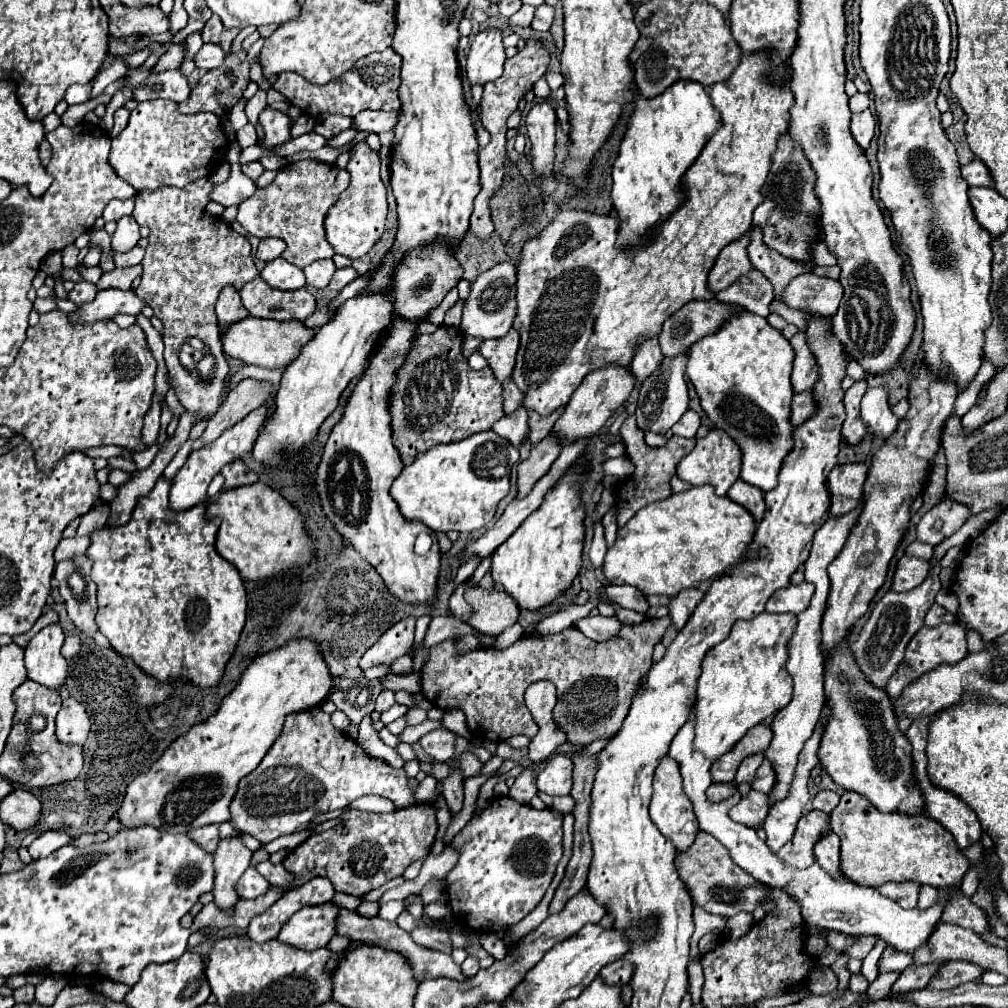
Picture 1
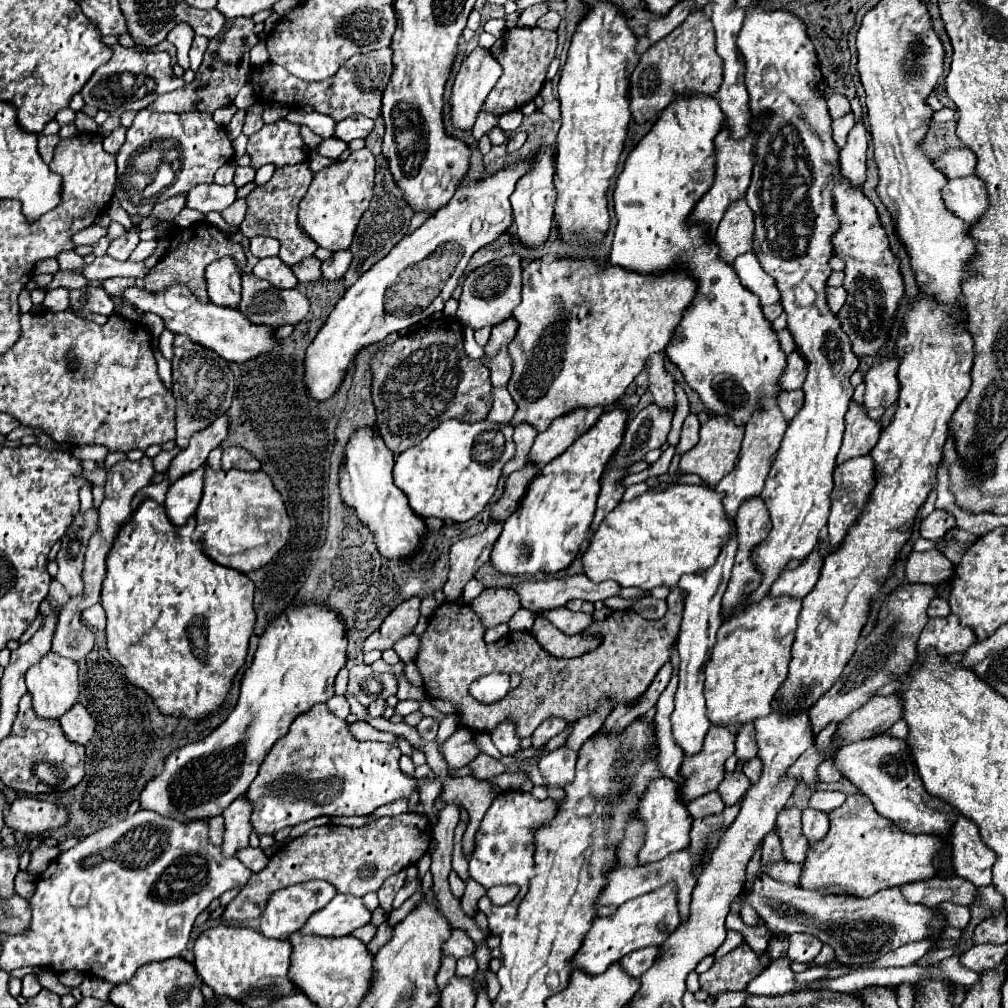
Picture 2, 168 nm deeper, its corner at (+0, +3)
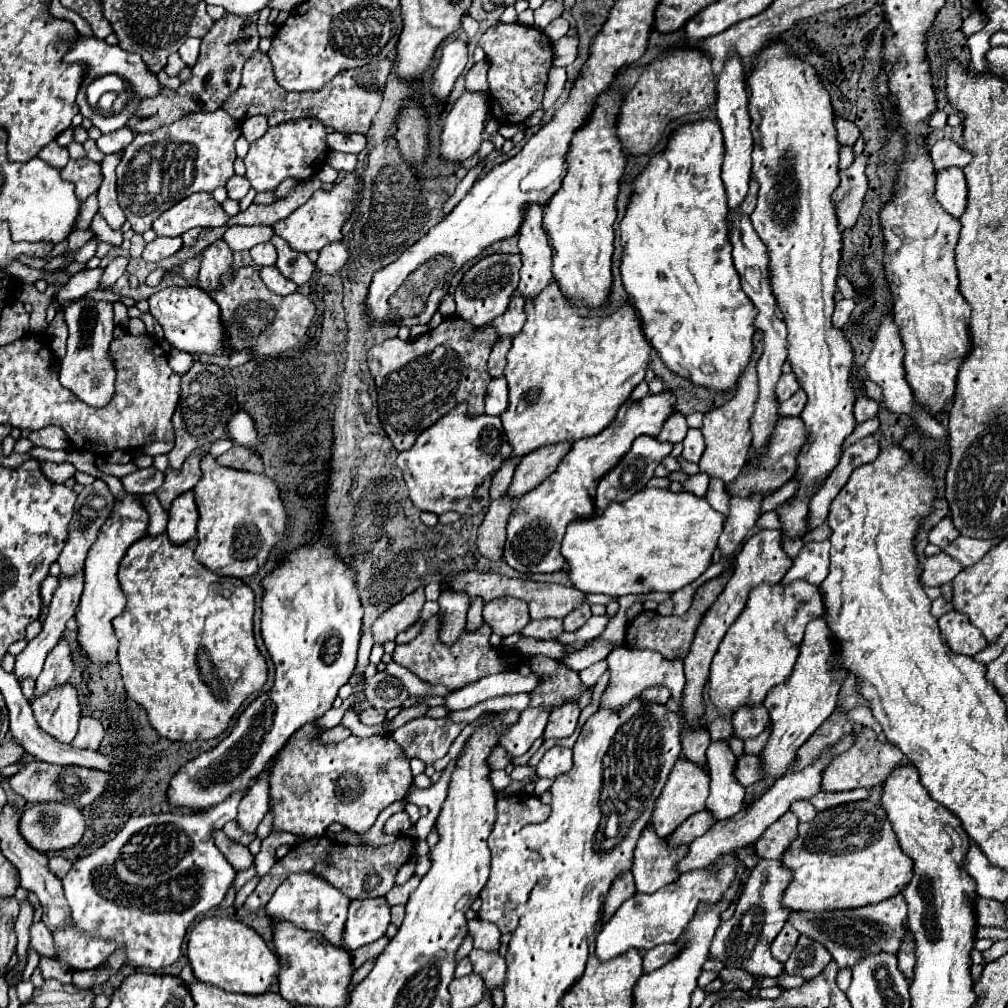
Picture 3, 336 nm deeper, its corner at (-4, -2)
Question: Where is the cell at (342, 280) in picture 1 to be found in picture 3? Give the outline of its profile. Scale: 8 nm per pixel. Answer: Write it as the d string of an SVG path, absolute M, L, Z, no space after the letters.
M336 242L336 244L330 244L330 246L324 246L320 250L320 258L316 262L318 270L324 272L324 274L338 274L342 270L342 266L346 264L348 260L348 252L346 252L346 246L342 242Z

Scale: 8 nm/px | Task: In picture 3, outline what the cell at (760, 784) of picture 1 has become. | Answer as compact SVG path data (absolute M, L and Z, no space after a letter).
M744 754L742 758L738 758L738 766L736 766L736 778L742 786L750 786L756 780L762 778L764 772L764 764L758 756L752 754Z

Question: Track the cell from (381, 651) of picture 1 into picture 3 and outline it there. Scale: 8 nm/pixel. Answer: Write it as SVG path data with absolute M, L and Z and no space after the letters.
M416 590L414 594L406 596L402 602L394 604L392 608L388 608L380 618L378 622L374 622L372 626L372 638L374 638L374 644L386 644L390 640L396 638L396 634L404 632L408 626L412 626L418 616L420 616L420 610L424 606L426 598L424 598L424 590Z

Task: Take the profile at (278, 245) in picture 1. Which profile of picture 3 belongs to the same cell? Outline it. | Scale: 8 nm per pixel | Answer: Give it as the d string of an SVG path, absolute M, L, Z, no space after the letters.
M266 242L266 244L256 244L252 250L250 250L250 254L252 254L252 260L254 260L254 264L256 266L274 266L276 264L276 248L270 244L270 242Z

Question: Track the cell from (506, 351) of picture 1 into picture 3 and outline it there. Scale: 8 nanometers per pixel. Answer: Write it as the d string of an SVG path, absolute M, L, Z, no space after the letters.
M514 292L512 294L512 298L510 298L510 306L508 306L508 310L502 314L502 316L498 316L494 322L492 322L492 326L496 328L496 332L500 334L500 336L518 336L518 332L522 332L522 324L526 322L526 314L524 314L524 298L518 294L518 292Z

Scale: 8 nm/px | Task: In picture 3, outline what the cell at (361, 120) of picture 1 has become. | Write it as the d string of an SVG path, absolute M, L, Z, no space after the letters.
M330 132L328 148L336 152L360 152L366 146L366 134L342 134L342 132Z

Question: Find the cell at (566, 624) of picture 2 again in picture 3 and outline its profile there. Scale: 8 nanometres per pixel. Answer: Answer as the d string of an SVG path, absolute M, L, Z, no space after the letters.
M542 618L542 620L530 620L526 628L522 630L524 636L534 636L540 640L552 640L564 632L562 620L558 618Z

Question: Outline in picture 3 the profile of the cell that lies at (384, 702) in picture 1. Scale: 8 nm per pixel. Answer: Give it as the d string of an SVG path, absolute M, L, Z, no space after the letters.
M368 708L368 710L360 712L360 720L362 720L366 726L376 726L376 724L382 724L382 722L386 720L386 710Z

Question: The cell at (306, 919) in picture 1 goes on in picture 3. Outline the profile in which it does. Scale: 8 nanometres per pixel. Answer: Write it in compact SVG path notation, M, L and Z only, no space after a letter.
M384 898L352 900L348 908L342 940L350 950L370 944L386 934L390 924L390 906Z

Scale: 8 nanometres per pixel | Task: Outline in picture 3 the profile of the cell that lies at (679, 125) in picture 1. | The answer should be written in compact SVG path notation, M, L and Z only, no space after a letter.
M706 118L706 120L696 120L696 122L688 122L682 124L680 128L676 128L670 136L668 136L668 144L662 152L658 152L642 170L640 176L634 178L632 184L632 196L626 208L626 216L620 222L620 244L622 244L622 262L620 262L620 274L622 274L622 282L626 292L632 296L634 306L642 318L642 328L646 338L652 342L652 346L656 348L656 352L660 354L660 358L664 360L664 364L676 372L678 376L690 378L690 382L694 382L696 386L702 386L706 390L712 392L726 392L732 390L740 376L744 374L746 366L750 364L750 358L754 356L754 342L752 342L752 334L754 334L754 318L756 318L756 310L754 304L750 302L750 298L744 294L744 290L740 288L740 278L738 272L732 264L732 250L730 250L730 240L728 240L728 226L726 226L726 214L728 214L728 206L726 206L726 194L724 194L724 184L722 178L718 176L718 168L722 168L722 158L724 158L724 142L722 142L722 132L720 126L714 118Z

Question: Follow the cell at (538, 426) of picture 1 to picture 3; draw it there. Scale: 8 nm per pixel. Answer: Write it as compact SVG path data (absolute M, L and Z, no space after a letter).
M510 458L510 462L506 462L506 464L494 474L492 486L490 486L490 496L492 496L492 498L500 498L502 494L508 492L518 462L520 462L520 458Z

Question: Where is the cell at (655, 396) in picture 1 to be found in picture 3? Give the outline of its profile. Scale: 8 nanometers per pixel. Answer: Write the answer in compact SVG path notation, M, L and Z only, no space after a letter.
M638 436L630 448L630 452L598 482L598 492L596 492L596 510L604 512L608 508L608 504L612 502L626 502L632 494L640 492L646 482L654 476L654 468L662 462L664 456L668 456L672 450L670 442L658 442L658 438L654 436Z

